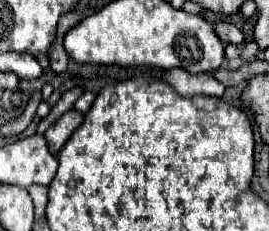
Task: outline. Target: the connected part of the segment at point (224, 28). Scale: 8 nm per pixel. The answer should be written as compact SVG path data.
M220 22L214 26L216 34L220 36L220 40L224 44L236 44L236 46L242 46L244 44L244 34L242 30L238 30L234 24L228 24L228 22Z

